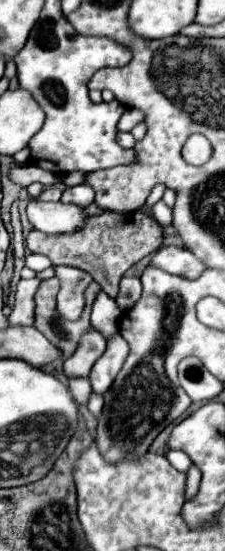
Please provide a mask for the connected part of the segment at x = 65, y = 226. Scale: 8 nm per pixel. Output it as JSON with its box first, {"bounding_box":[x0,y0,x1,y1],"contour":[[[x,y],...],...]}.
{"bounding_box":[26,199,86,233],"contour":[[[30,199],[26,205],[28,221],[34,229],[44,233],[70,233],[82,227],[86,213],[80,207],[64,205],[64,203],[46,203],[40,199]]]}

